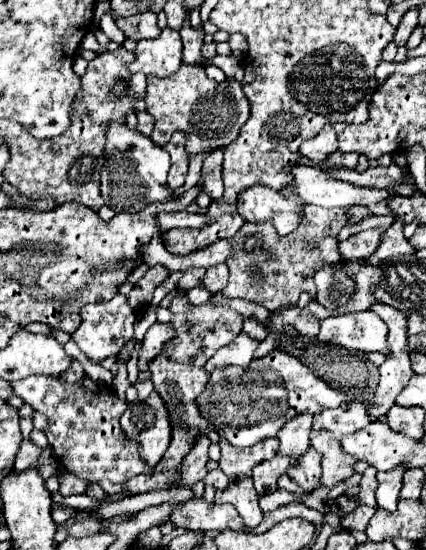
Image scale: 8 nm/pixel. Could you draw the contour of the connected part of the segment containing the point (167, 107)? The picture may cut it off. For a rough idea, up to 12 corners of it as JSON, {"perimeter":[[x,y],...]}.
{"perimeter":[[203,66],[147,76],[151,140],[183,132],[187,156],[237,140],[251,108]]}

